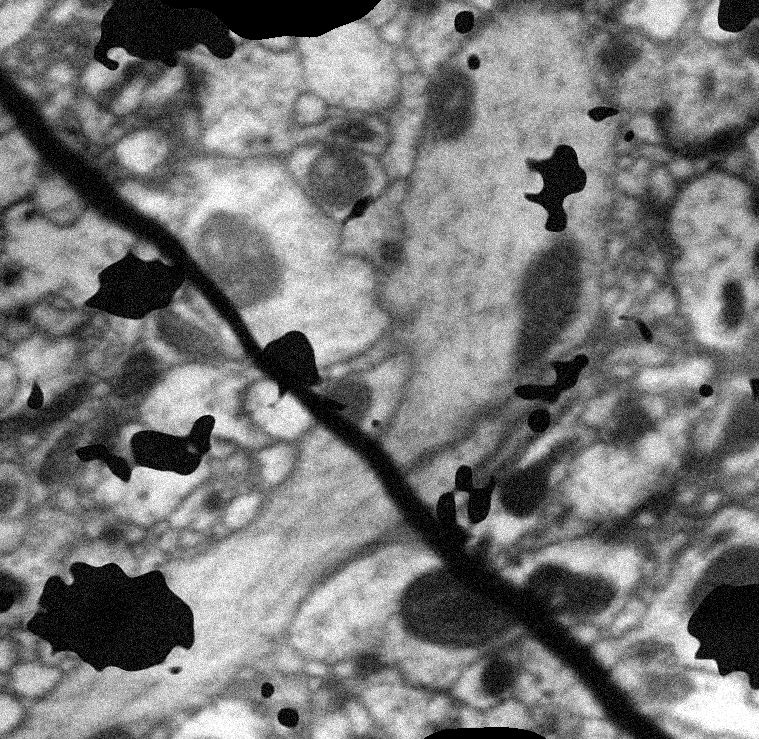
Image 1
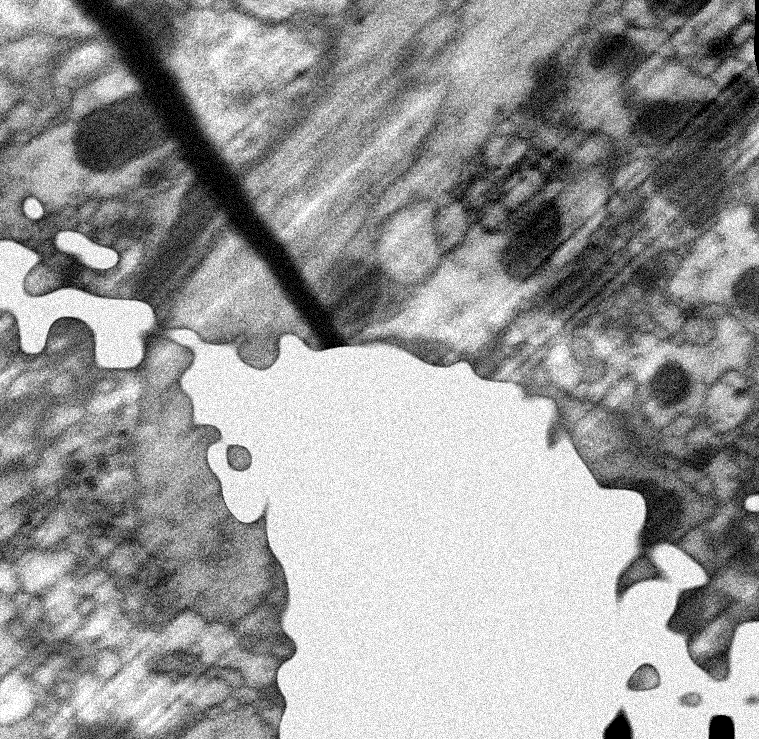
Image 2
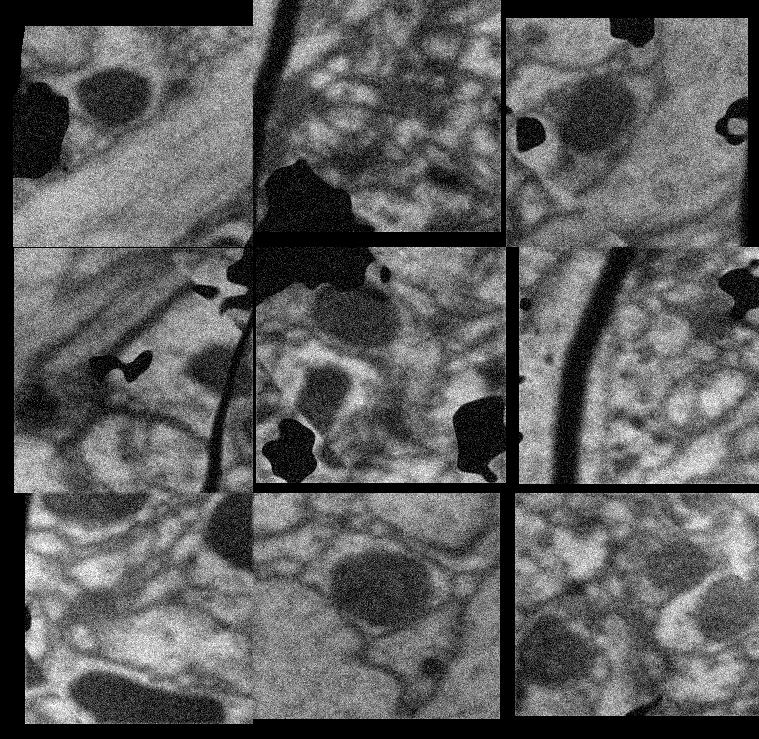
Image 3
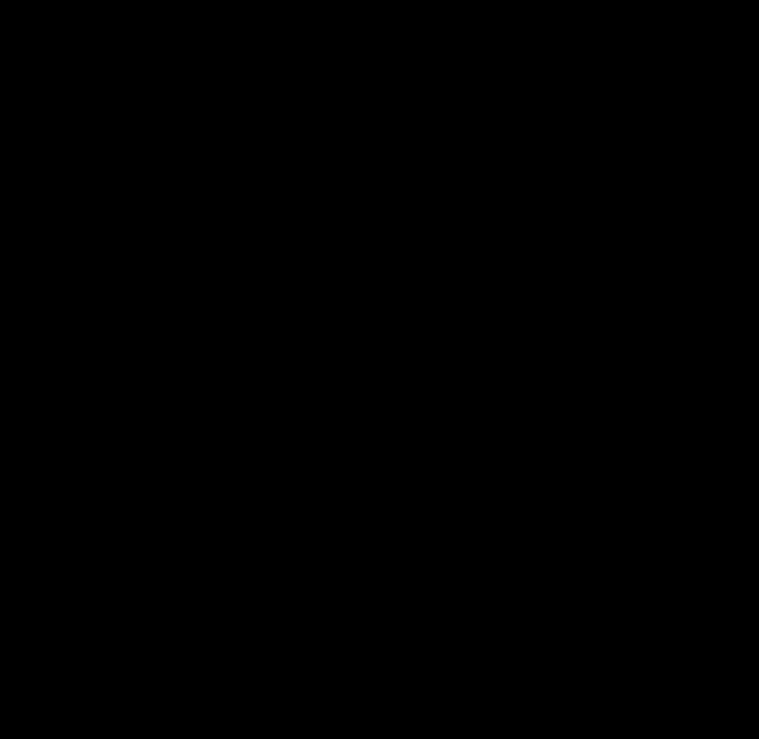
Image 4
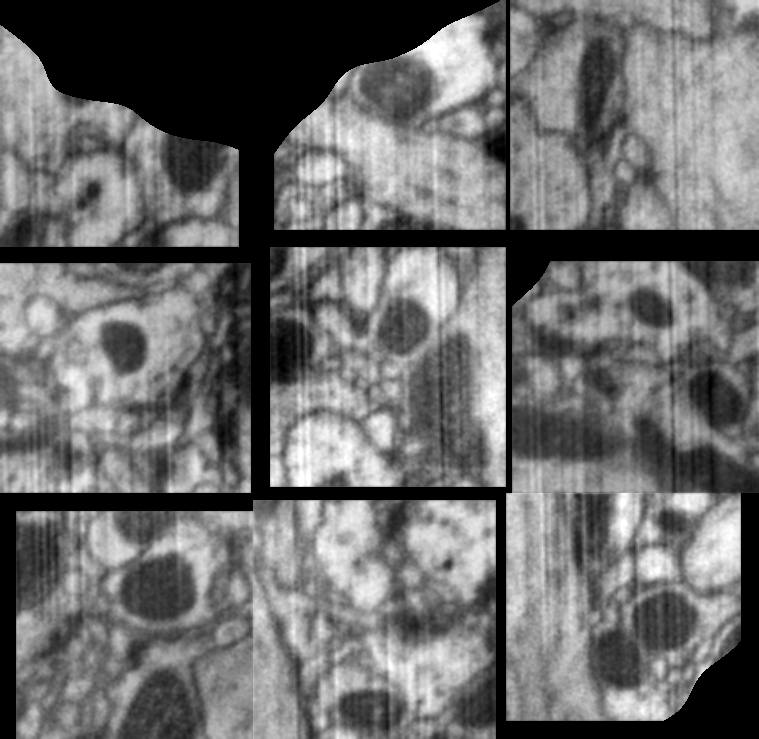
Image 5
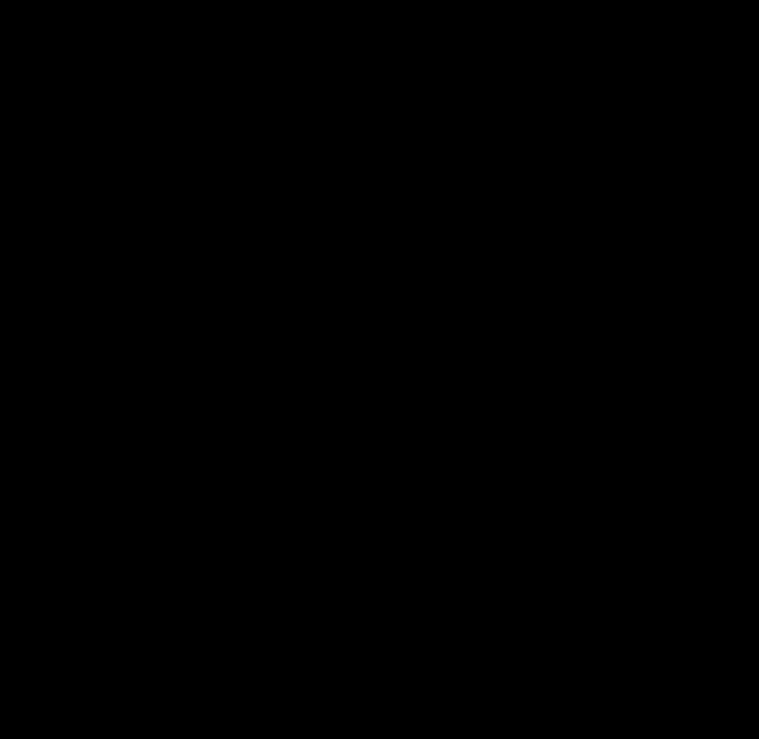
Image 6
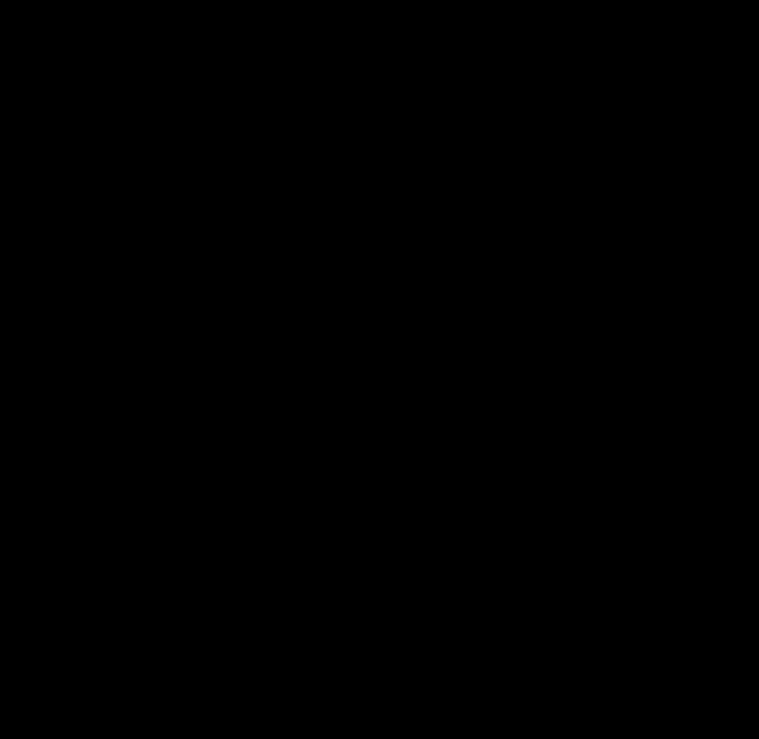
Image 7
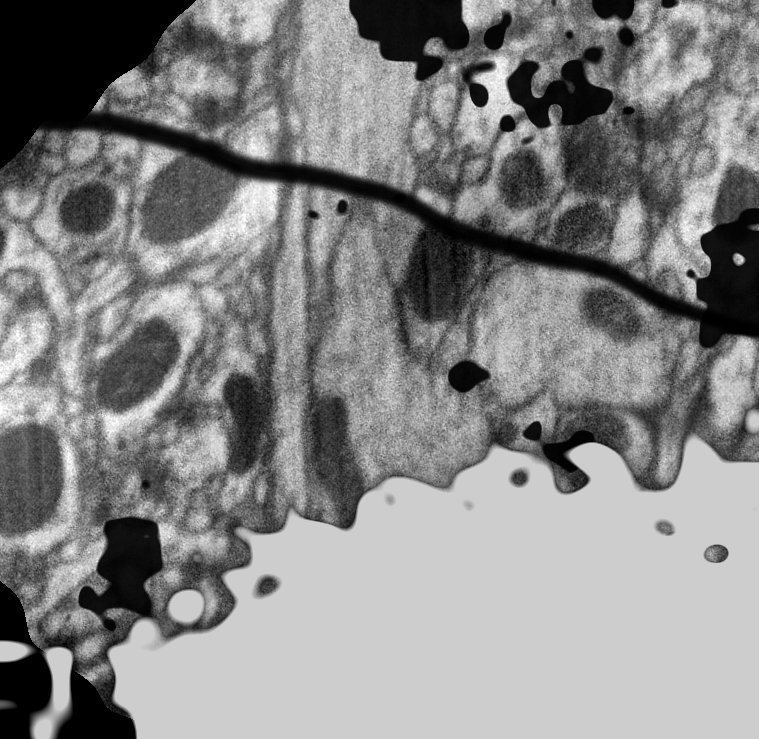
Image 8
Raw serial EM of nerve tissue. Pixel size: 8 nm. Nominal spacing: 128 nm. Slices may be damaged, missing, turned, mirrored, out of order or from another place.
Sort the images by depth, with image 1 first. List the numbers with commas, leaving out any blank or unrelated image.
1, 8, 3, 2, 5

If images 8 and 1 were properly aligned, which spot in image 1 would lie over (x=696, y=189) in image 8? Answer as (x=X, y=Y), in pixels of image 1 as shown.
(x=90, y=264)

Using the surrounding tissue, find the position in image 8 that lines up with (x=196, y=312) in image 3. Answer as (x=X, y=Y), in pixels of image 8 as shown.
(x=259, y=199)

